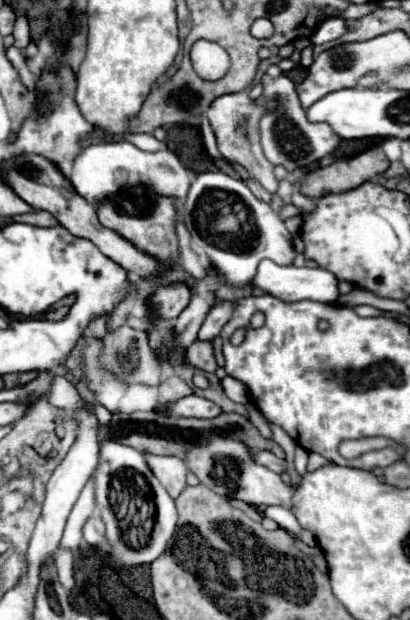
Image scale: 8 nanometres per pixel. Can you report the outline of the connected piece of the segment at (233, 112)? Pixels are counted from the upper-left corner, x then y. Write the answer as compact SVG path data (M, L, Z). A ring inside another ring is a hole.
M243 91L221 95L207 109L207 117L215 129L217 145L223 157L227 161L241 163L249 171L249 177L257 179L263 185L265 179L275 179L275 177L273 177L273 165L267 161L267 157L263 155L263 149L259 147L259 129L257 129L259 115L263 115L263 97L257 101L251 101L249 95Z

